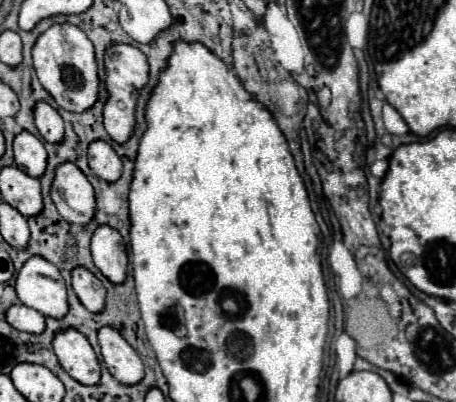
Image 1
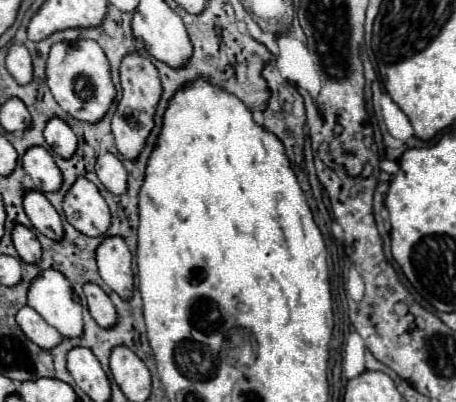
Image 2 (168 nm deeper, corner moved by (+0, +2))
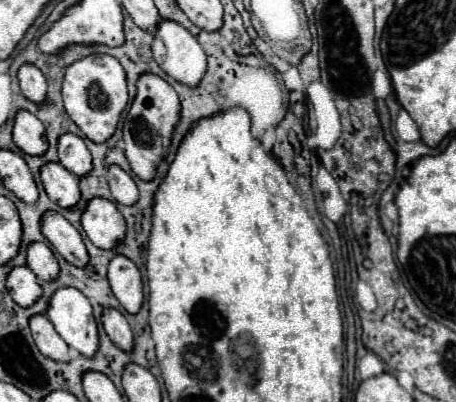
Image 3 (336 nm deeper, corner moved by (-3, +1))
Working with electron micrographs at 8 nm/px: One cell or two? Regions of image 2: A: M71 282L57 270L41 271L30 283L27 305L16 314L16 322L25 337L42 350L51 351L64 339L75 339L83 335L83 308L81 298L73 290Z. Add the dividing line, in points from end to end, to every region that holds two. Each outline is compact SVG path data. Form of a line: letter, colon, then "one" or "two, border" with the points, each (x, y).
A: two, border (27, 305), (30, 305), (63, 337)

